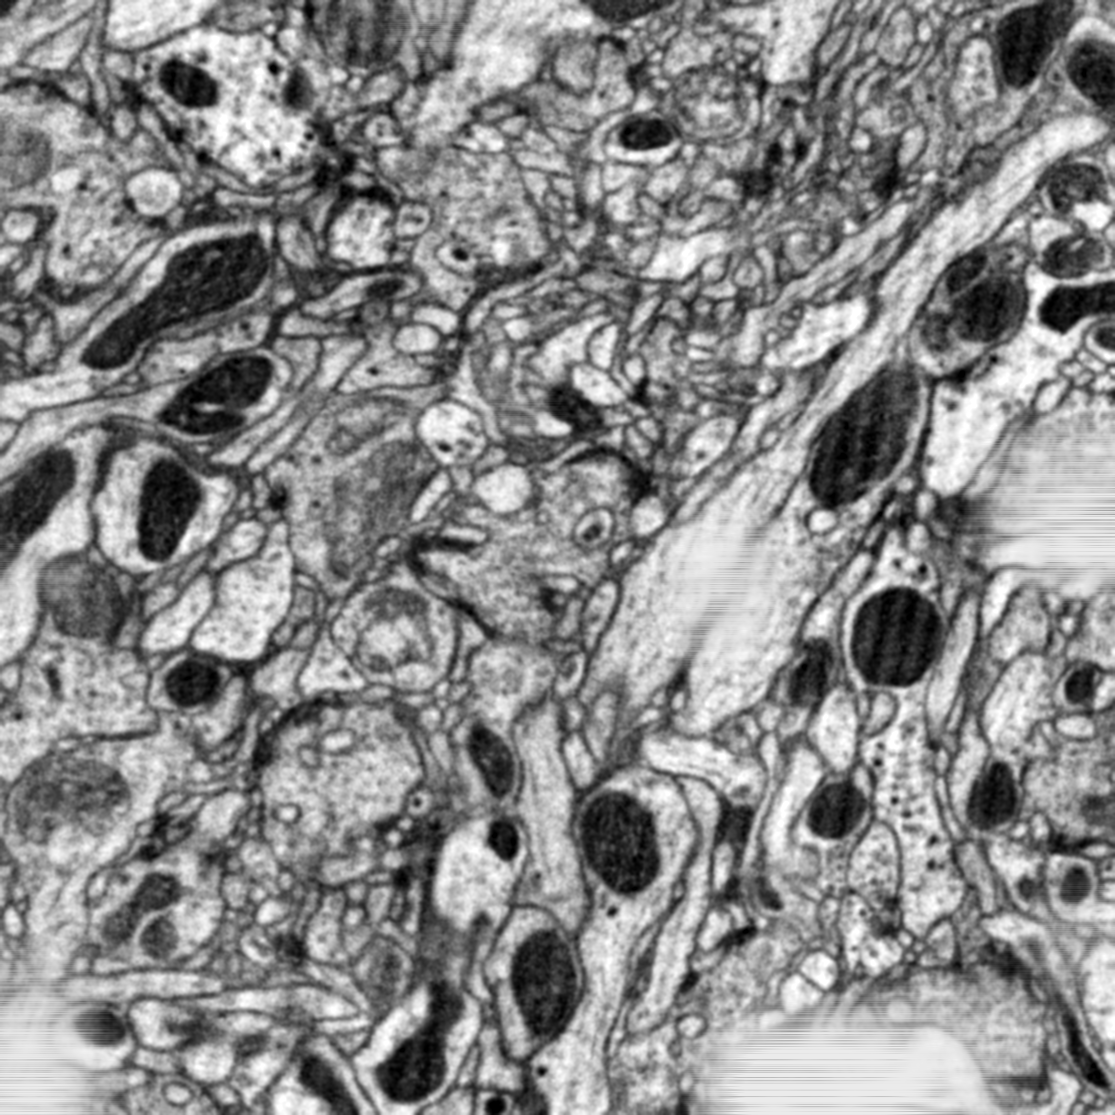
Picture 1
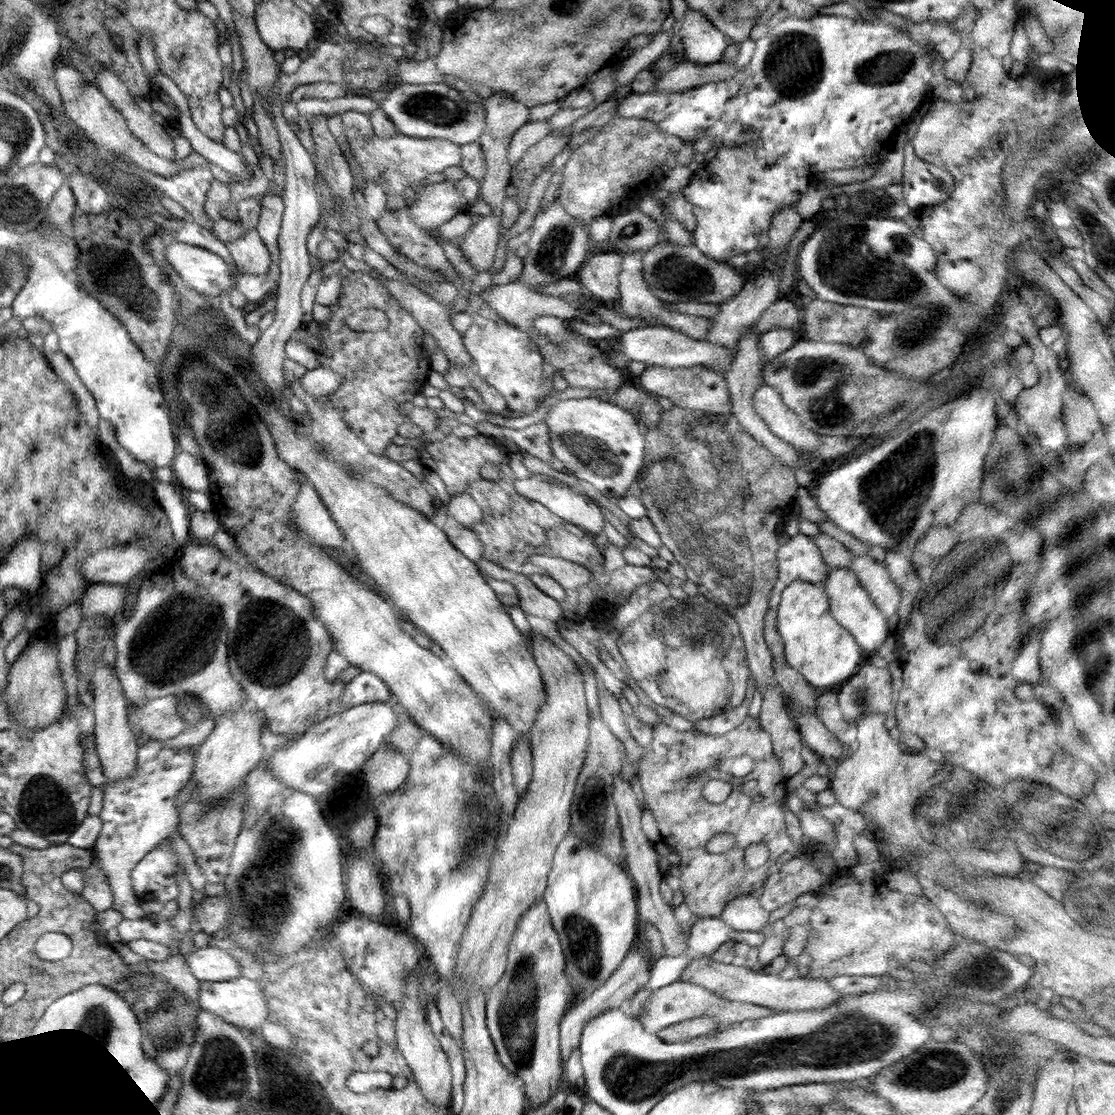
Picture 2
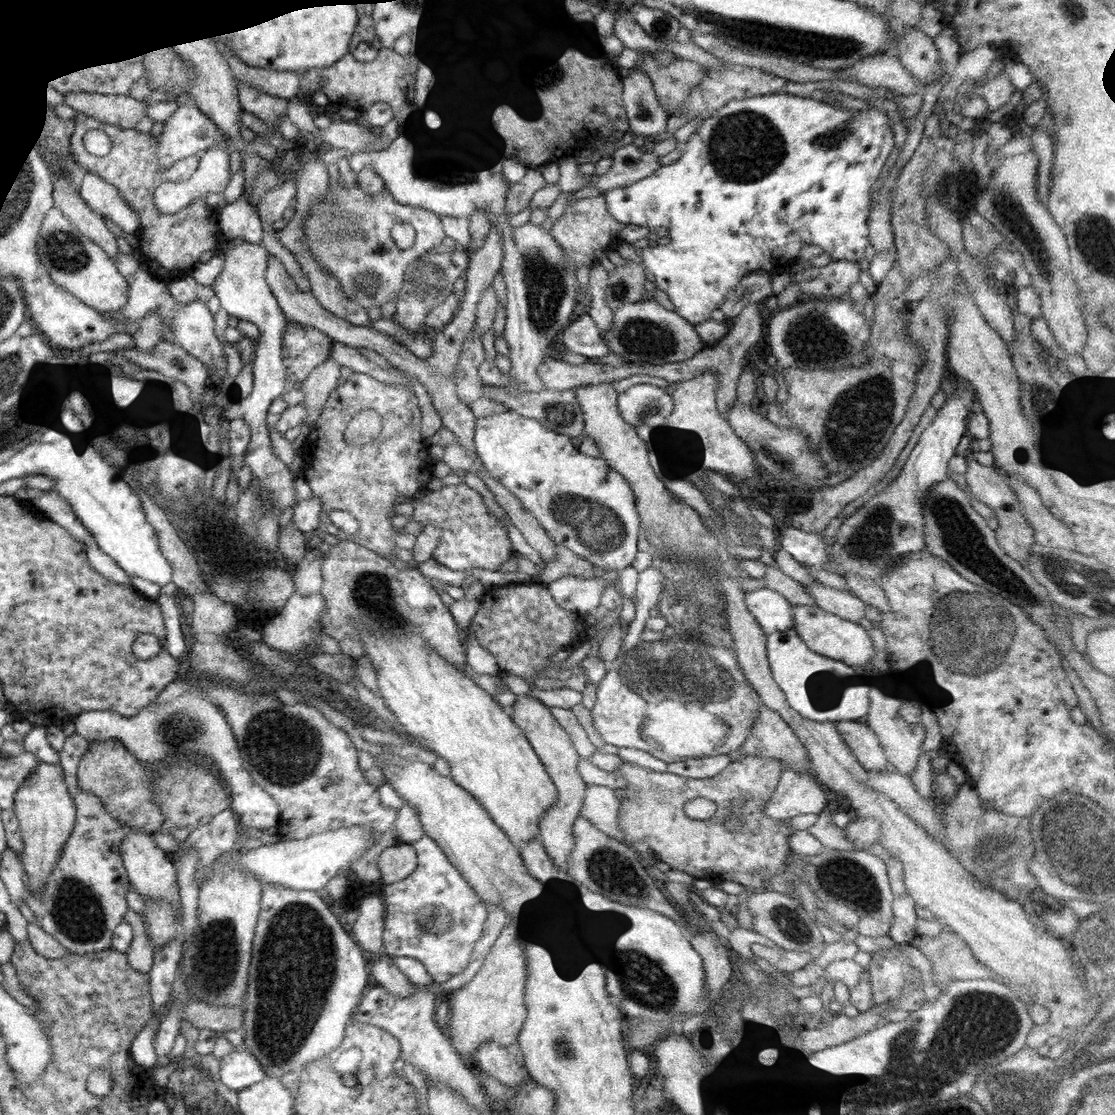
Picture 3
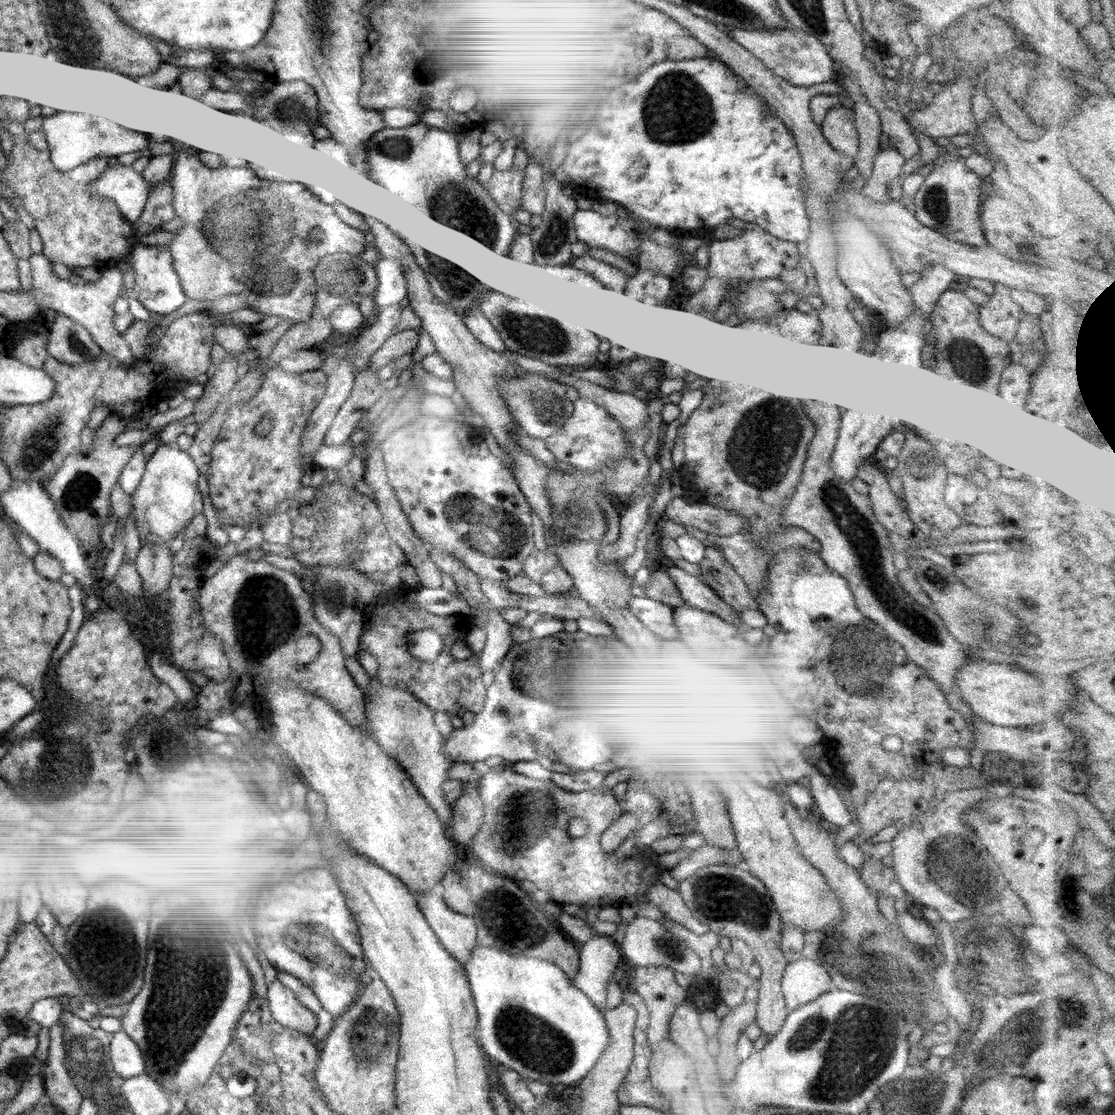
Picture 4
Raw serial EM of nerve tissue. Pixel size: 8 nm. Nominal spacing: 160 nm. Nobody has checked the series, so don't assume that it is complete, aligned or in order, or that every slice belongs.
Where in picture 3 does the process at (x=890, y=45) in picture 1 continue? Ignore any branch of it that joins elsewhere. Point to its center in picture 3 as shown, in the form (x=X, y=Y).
(x=125, y=112)

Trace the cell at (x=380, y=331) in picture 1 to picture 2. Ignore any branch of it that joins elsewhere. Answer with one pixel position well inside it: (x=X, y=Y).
(x=696, y=389)

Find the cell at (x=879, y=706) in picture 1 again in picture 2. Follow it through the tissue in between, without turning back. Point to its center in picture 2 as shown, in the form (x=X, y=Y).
(x=157, y=718)

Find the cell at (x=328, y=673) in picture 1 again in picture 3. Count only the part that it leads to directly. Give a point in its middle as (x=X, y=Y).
(x=693, y=769)

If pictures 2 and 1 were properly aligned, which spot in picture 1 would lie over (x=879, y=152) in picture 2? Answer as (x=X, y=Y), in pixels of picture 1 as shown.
(x=208, y=169)

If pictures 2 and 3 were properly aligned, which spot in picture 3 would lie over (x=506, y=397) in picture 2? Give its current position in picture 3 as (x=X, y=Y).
(x=512, y=474)

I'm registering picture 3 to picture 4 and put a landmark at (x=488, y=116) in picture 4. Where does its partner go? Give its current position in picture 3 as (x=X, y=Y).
(x=557, y=152)

